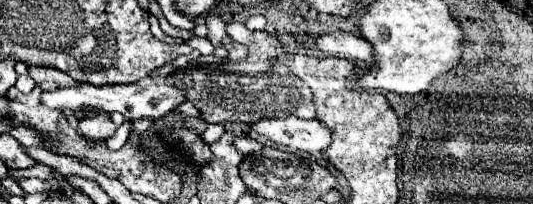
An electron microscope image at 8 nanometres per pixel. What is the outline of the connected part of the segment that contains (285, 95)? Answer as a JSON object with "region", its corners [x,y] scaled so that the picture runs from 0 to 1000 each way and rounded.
{"region":[[[426,113],[426,172],[441,211],[463,221],[463,279],[456,299],[418,289],[418,309],[392,309],[373,348],[355,348],[355,397],[347,417],[347,485],[373,534],[373,574],[381,574],[385,603],[482,603],[486,583],[538,564],[591,583],[583,436],[576,436],[561,377],[546,368],[535,319],[512,309],[512,289],[531,260],[531,230],[516,172],[497,152],[467,162],[456,113]]]}

